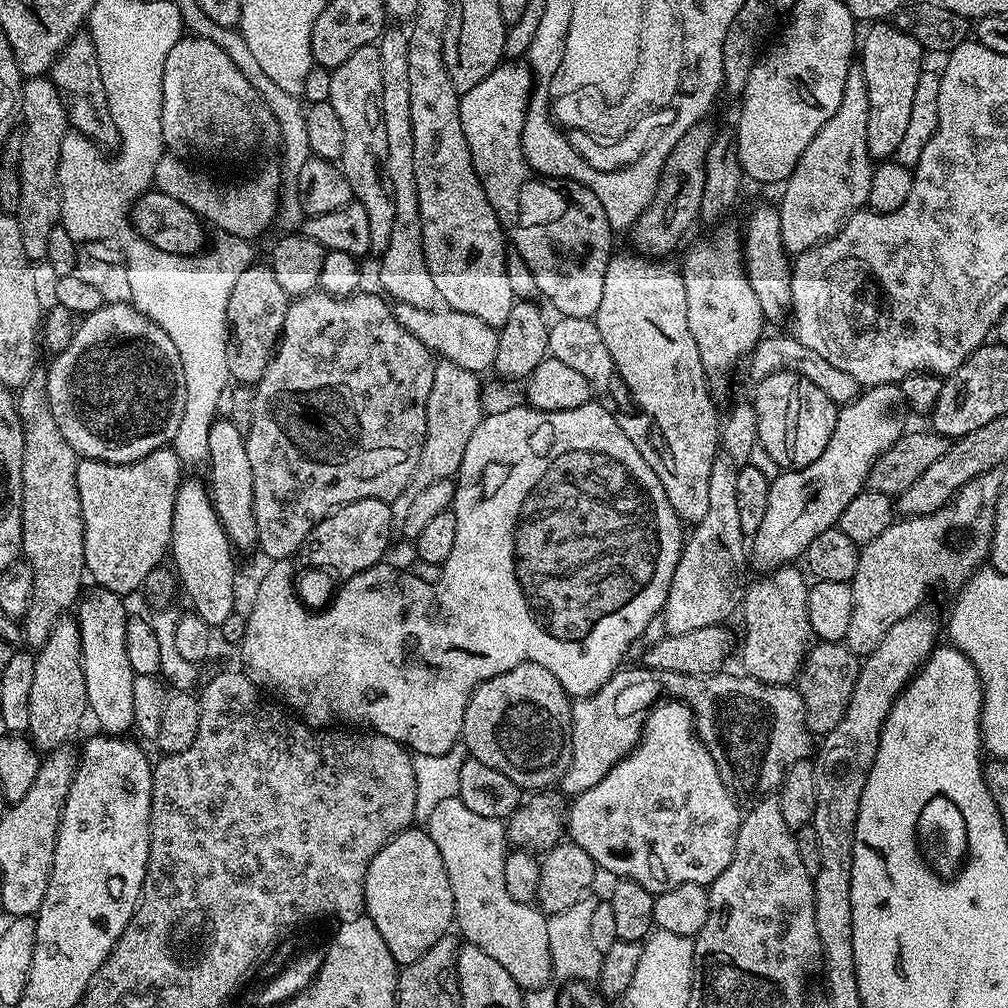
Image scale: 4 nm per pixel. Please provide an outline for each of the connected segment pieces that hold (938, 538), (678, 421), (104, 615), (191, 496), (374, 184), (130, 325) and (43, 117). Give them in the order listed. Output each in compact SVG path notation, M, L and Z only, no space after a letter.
M995 468L966 482L937 512L897 519L874 542L860 548L858 566L850 581L854 611L843 641L847 648L861 658L873 652L878 642L886 638L890 626L917 611L939 580L953 590L967 584L992 551L994 514L1000 492L1006 487L1002 473Z
M616 254L609 260L602 286L602 302L594 319L598 334L602 334L602 342L606 342L606 350L610 350L610 358L614 358L614 366L628 387L631 403L636 403L636 408L652 424L656 423L656 432L668 450L670 470L660 473L666 498L670 498L670 506L674 506L674 514L678 514L685 525L694 526L710 507L710 470L714 470L714 462L721 451L722 416L716 413L716 404L708 393L710 378L704 372L702 358L698 354L698 342L694 342L694 334L690 334L683 275L679 271L672 272L668 262L653 263L649 257L631 255Z
M99 586L91 590L93 592L83 593L78 604L78 623L82 638L82 674L86 674L88 707L91 715L96 715L101 733L124 736L131 733L135 725L133 691L137 675L130 666L130 658L126 658L126 622L130 612L129 609L124 609L125 597L115 595Z
M185 479L176 492L176 505L174 506L174 522L172 523L171 559L180 560L178 570L178 584L185 594L192 599L191 611L211 626L219 626L225 622L232 612L237 611L236 604L236 560L234 549L228 535L224 533L222 522L214 510L212 500L208 497L208 489L203 483L196 480Z
M376 44L362 46L362 50L354 50L342 66L331 69L330 94L328 103L334 106L338 118L342 122L342 131L346 133L342 142L342 154L339 158L340 169L344 172L346 182L350 182L350 190L355 203L366 210L366 219L370 221L370 246L372 252L379 254L390 246L390 234L394 234L394 194L388 181L386 166L386 126L382 118L382 58Z
M131 303L103 304L83 317L76 325L74 342L51 359L52 365L46 368L50 410L54 414L54 422L58 422L58 430L62 430L62 438L70 442L77 457L129 464L171 445L174 434L178 434L182 410L186 406L182 358L178 350L174 350L174 342L170 342L166 330L143 316Z
M43 75L23 81L19 115L22 117L24 134L20 151L22 198L18 198L18 210L14 215L22 230L22 246L26 249L28 259L44 262L50 230L57 228L60 223L62 194L58 182L58 158L62 154L62 138L70 131L68 111L52 79Z

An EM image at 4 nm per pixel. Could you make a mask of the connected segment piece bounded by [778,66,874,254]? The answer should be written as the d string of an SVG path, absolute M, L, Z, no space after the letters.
M859 66L846 74L842 102L830 114L826 126L814 134L810 146L798 158L798 166L785 181L778 211L784 248L790 254L807 252L839 231L844 220L861 209L869 198L874 161L866 146L866 122L870 119L870 94Z

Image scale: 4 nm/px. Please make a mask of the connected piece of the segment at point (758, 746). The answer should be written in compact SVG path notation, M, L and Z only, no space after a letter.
M643 666L628 667L621 667L594 694L572 700L570 766L558 785L559 791L565 797L572 798L586 791L590 786L598 786L598 782L606 778L608 771L640 743L645 713L663 696L683 700L692 709L696 735L706 746L710 758L714 758L714 766L718 766L718 774L733 797L764 798L775 793L783 782L784 773L787 772L788 767L799 760L809 759L813 751L814 733L808 729L808 723L804 717L804 703L795 687L763 684L753 680L747 674L739 674L740 676L713 674L701 678Z

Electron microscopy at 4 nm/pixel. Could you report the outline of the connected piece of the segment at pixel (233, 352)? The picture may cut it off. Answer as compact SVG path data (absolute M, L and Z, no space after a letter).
M254 262L238 274L228 303L228 374L236 384L249 386L259 384L262 374L266 374L280 343L280 331L284 329L290 303L286 290L274 278L274 270L267 263L260 263Z

